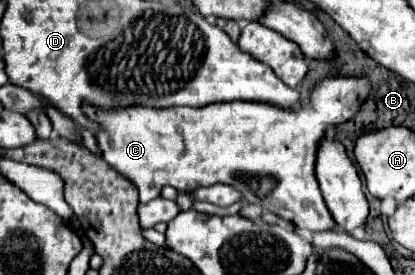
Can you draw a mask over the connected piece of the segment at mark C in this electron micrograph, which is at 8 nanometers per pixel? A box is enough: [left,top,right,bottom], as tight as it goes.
[85,75,371,231]

